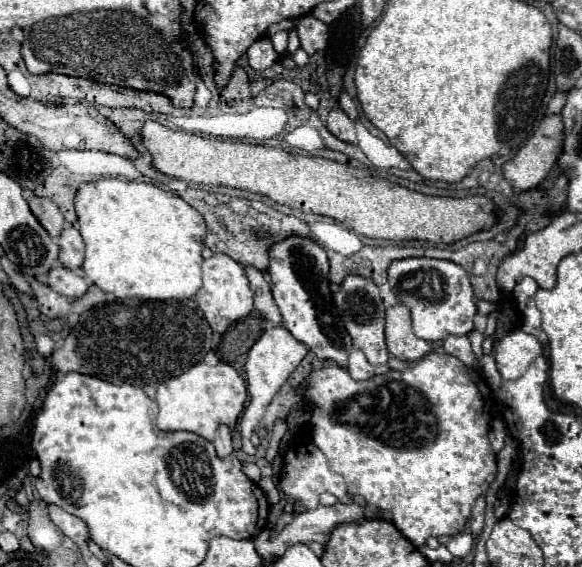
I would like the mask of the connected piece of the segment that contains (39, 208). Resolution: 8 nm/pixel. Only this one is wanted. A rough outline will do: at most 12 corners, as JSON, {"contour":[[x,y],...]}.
{"contour":[[30,198],[30,210],[52,238],[60,236],[64,216],[48,198]]}

